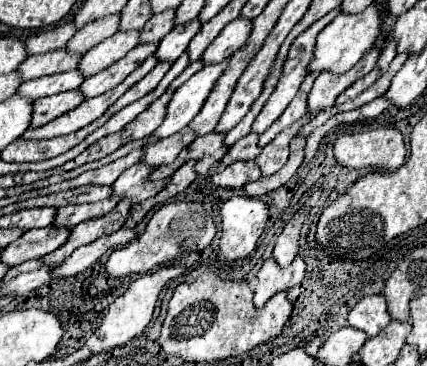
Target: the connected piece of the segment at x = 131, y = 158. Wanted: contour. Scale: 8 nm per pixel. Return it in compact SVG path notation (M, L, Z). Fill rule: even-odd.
M136 149L132 153L128 153L126 157L110 163L110 165L104 165L100 169L94 169L94 171L86 171L70 181L62 181L58 185L50 185L46 189L40 189L40 191L26 191L22 193L20 197L22 199L30 199L30 197L38 197L38 195L50 195L50 193L58 193L58 191L66 191L66 189L74 189L74 187L80 187L80 185L112 185L124 169L128 169L130 165L134 165L136 161L140 161L144 157L144 149Z

